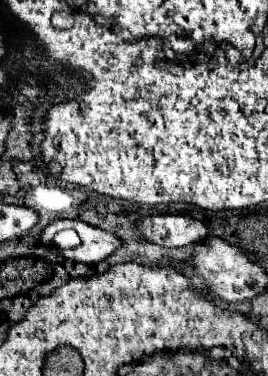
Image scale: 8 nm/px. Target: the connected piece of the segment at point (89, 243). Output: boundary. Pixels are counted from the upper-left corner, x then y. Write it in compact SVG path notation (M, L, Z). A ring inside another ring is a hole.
M55 220L53 224L49 224L43 234L41 234L41 242L45 244L51 244L55 234L65 230L65 228L73 228L79 238L81 238L81 244L75 246L75 248L69 248L69 250L63 250L63 248L57 248L57 252L73 262L83 262L83 264L97 264L101 260L105 260L107 256L111 256L123 242L107 232L107 230L101 230L101 228L95 228L95 226L89 226L87 222L81 222L81 220Z

